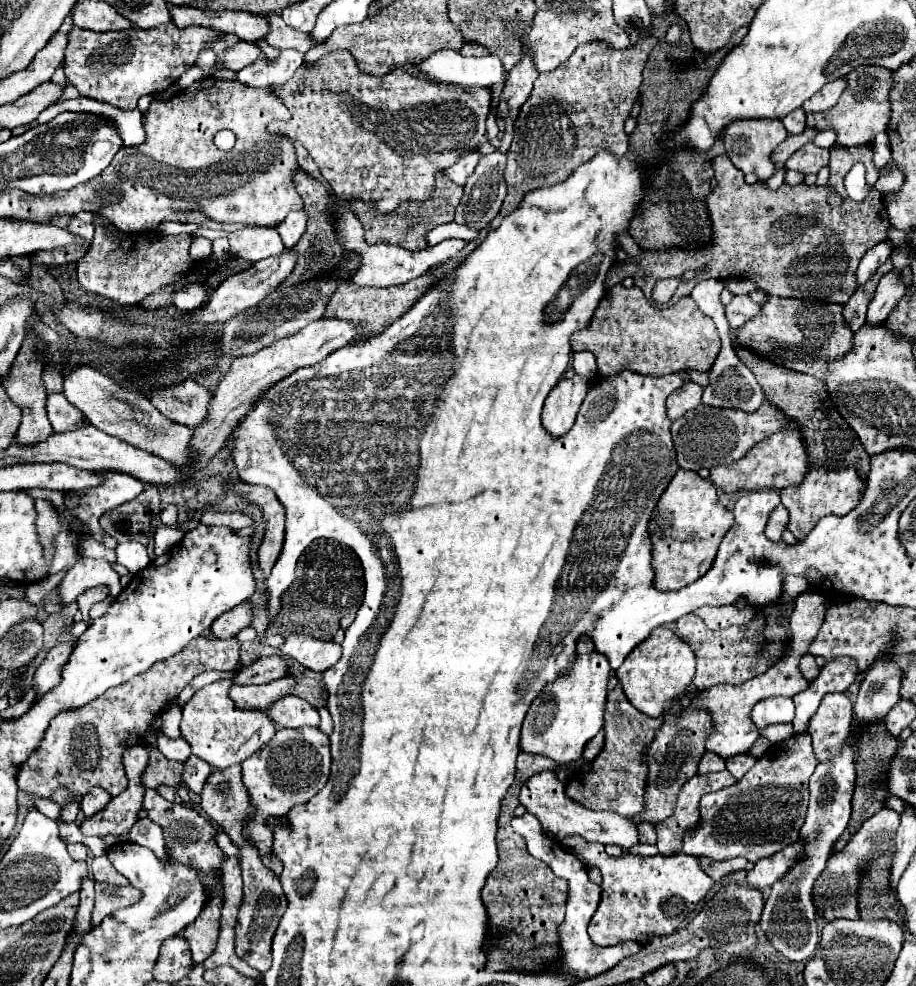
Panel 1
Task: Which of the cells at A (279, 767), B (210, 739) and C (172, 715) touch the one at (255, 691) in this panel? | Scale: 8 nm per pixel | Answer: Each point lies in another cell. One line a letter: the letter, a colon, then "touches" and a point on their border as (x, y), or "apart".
A: apart
B: touches (239, 707)
C: apart

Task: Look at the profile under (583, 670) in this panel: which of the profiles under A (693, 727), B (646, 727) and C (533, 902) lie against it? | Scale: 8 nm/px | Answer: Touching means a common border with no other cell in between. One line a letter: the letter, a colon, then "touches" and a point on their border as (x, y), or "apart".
A: apart
B: touches (606, 702)
C: touches (541, 755)

